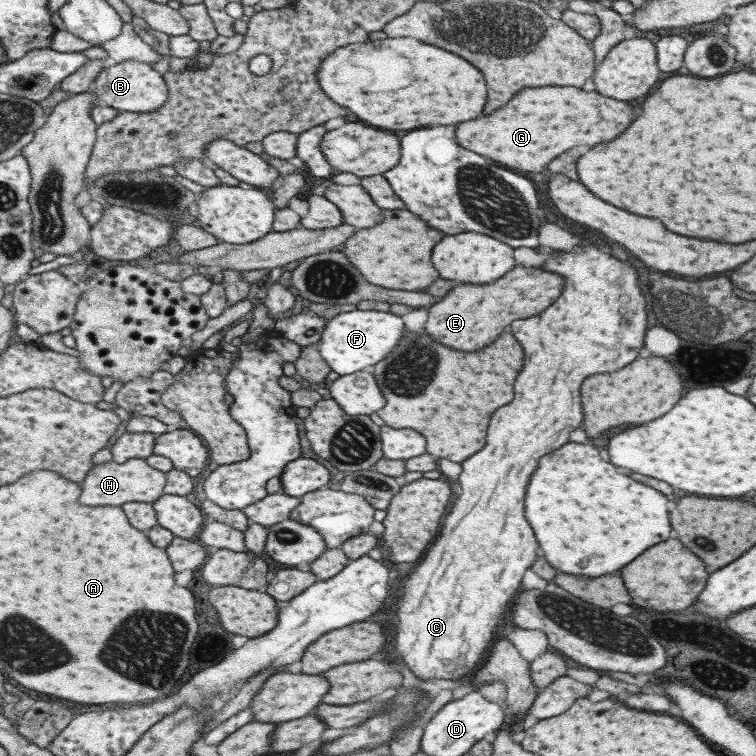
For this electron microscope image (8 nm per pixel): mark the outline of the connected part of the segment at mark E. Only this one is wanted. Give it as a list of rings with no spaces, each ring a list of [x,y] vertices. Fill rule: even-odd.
[[[513,265],[503,276],[486,285],[460,283],[455,285],[437,304],[429,308],[425,332],[455,350],[479,350],[489,344],[501,330],[506,330],[510,322],[519,318],[529,318],[543,308],[551,306],[563,290],[563,275],[543,272],[541,268],[523,268]]]

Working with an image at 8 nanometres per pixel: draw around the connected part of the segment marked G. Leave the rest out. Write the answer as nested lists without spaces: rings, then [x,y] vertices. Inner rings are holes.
[[[541,86],[523,88],[507,104],[495,112],[459,122],[455,140],[465,150],[491,158],[503,166],[541,172],[549,160],[573,146],[595,146],[615,138],[633,118],[633,110],[625,102],[603,98],[597,92],[583,92],[573,86]]]

